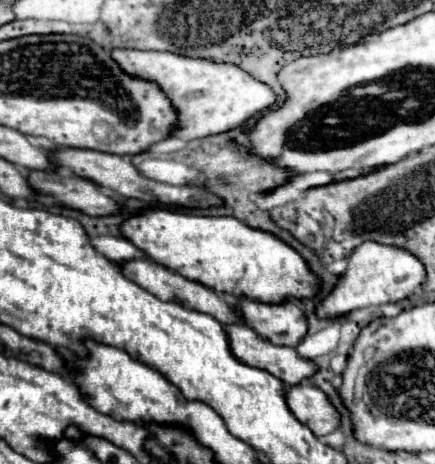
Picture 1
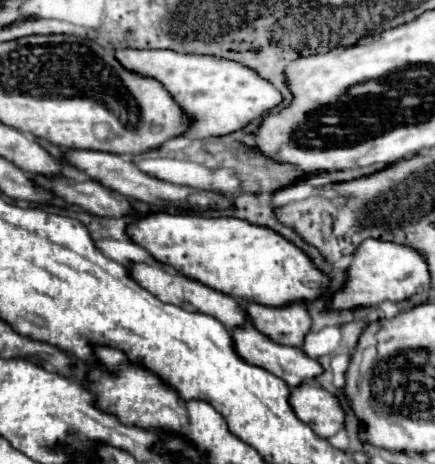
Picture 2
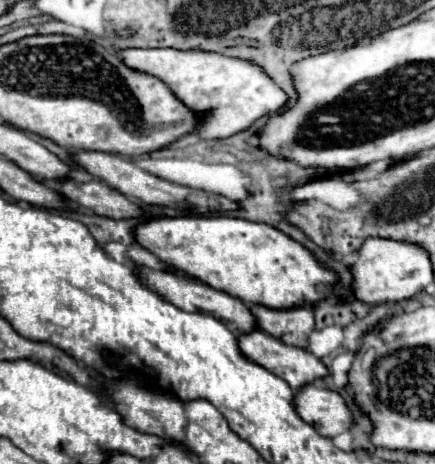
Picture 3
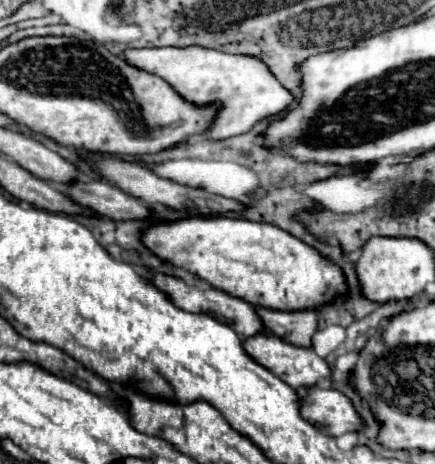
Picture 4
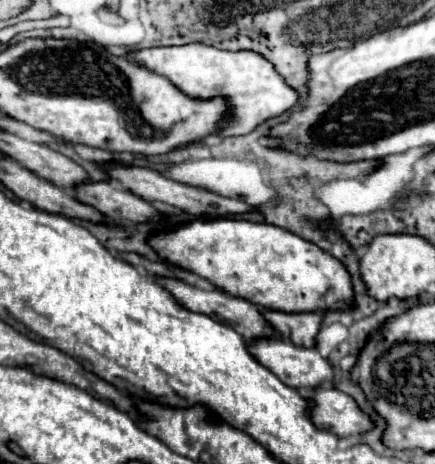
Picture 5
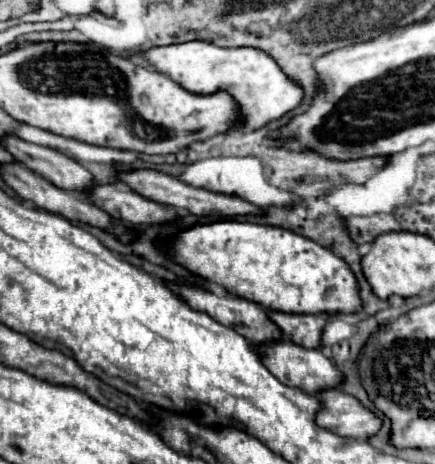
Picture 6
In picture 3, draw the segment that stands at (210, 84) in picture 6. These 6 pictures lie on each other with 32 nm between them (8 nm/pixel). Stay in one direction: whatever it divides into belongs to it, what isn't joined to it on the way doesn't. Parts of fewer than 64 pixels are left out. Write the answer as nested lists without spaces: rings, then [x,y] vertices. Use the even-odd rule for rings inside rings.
[[[156,48],[156,50],[118,50],[120,60],[128,64],[128,68],[136,68],[138,72],[148,72],[156,76],[172,88],[176,98],[192,112],[208,112],[208,120],[204,120],[204,128],[200,132],[192,132],[200,138],[228,138],[236,132],[246,130],[254,120],[278,110],[286,102],[286,94],[254,64],[228,58],[214,52],[198,52],[198,50],[174,50],[174,48]]]

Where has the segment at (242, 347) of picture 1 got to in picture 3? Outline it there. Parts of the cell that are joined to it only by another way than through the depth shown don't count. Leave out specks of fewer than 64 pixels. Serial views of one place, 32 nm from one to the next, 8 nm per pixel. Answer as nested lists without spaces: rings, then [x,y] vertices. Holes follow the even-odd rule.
[[[262,330],[248,332],[248,334],[238,334],[238,336],[240,336],[240,348],[244,348],[244,356],[248,356],[248,360],[256,360],[256,364],[260,364],[262,368],[268,368],[268,372],[286,380],[292,390],[298,390],[304,384],[310,384],[310,382],[326,376],[326,372],[328,372],[326,366],[320,362],[320,358],[312,356],[304,348],[282,344],[282,342],[278,342],[276,338],[268,336]]]

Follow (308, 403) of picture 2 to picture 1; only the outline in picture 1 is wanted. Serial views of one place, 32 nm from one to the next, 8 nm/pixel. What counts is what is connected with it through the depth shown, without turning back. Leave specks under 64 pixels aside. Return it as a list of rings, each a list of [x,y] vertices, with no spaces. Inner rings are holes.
[[[308,380],[288,388],[288,408],[292,408],[292,414],[302,424],[308,424],[318,438],[338,428],[338,412],[328,402],[326,394]]]

